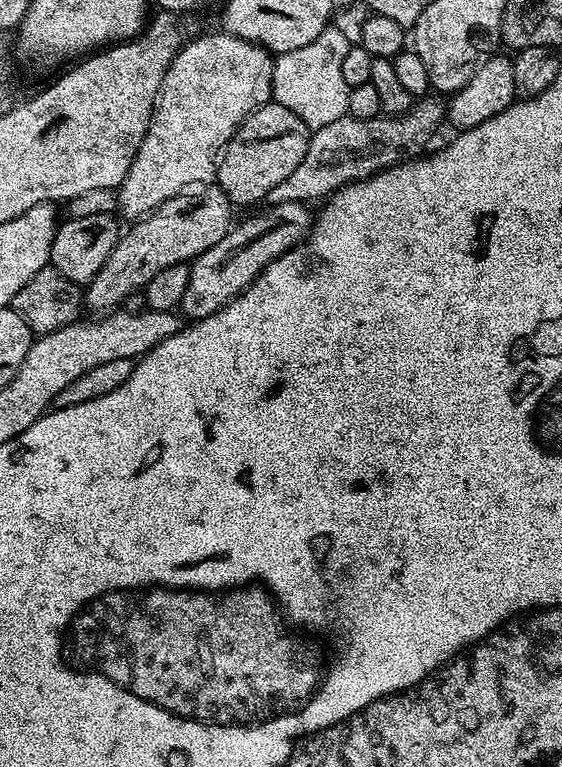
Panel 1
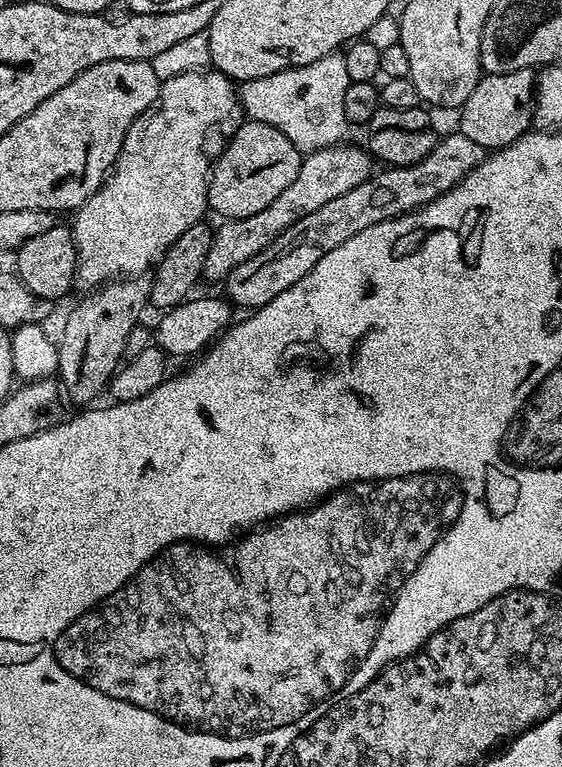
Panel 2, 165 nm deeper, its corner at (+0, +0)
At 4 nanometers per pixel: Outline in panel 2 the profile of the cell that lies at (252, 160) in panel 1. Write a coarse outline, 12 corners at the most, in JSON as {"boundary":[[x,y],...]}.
{"boundary":[[245,119],[208,178],[224,220],[266,210],[302,153],[274,126]]}

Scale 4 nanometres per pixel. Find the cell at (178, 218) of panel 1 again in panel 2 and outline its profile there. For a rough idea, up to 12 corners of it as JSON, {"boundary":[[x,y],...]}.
{"boundary":[[117,278],[68,312],[56,364],[88,406],[125,359],[151,279]]}

